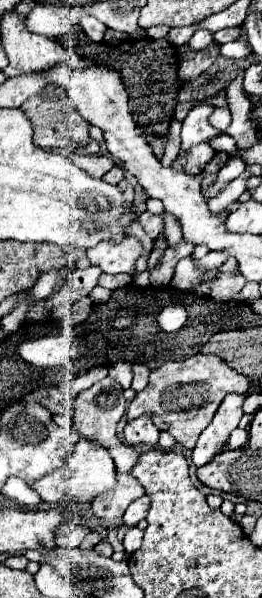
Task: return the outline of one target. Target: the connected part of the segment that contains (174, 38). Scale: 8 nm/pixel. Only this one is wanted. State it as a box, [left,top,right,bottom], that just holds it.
[166,27,194,47]

